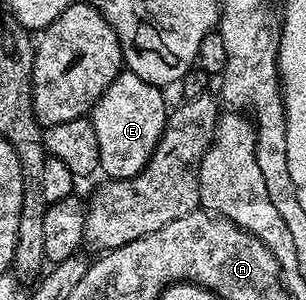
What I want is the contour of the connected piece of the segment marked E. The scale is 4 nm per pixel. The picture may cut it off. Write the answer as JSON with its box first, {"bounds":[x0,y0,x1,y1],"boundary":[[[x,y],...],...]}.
{"bounds":[91,70,167,180],"boundary":[[[128,70],[121,71],[97,99],[91,119],[95,138],[99,142],[100,171],[110,180],[130,180],[147,166],[155,146],[165,129],[167,107],[161,97],[162,89],[137,77]]]}

